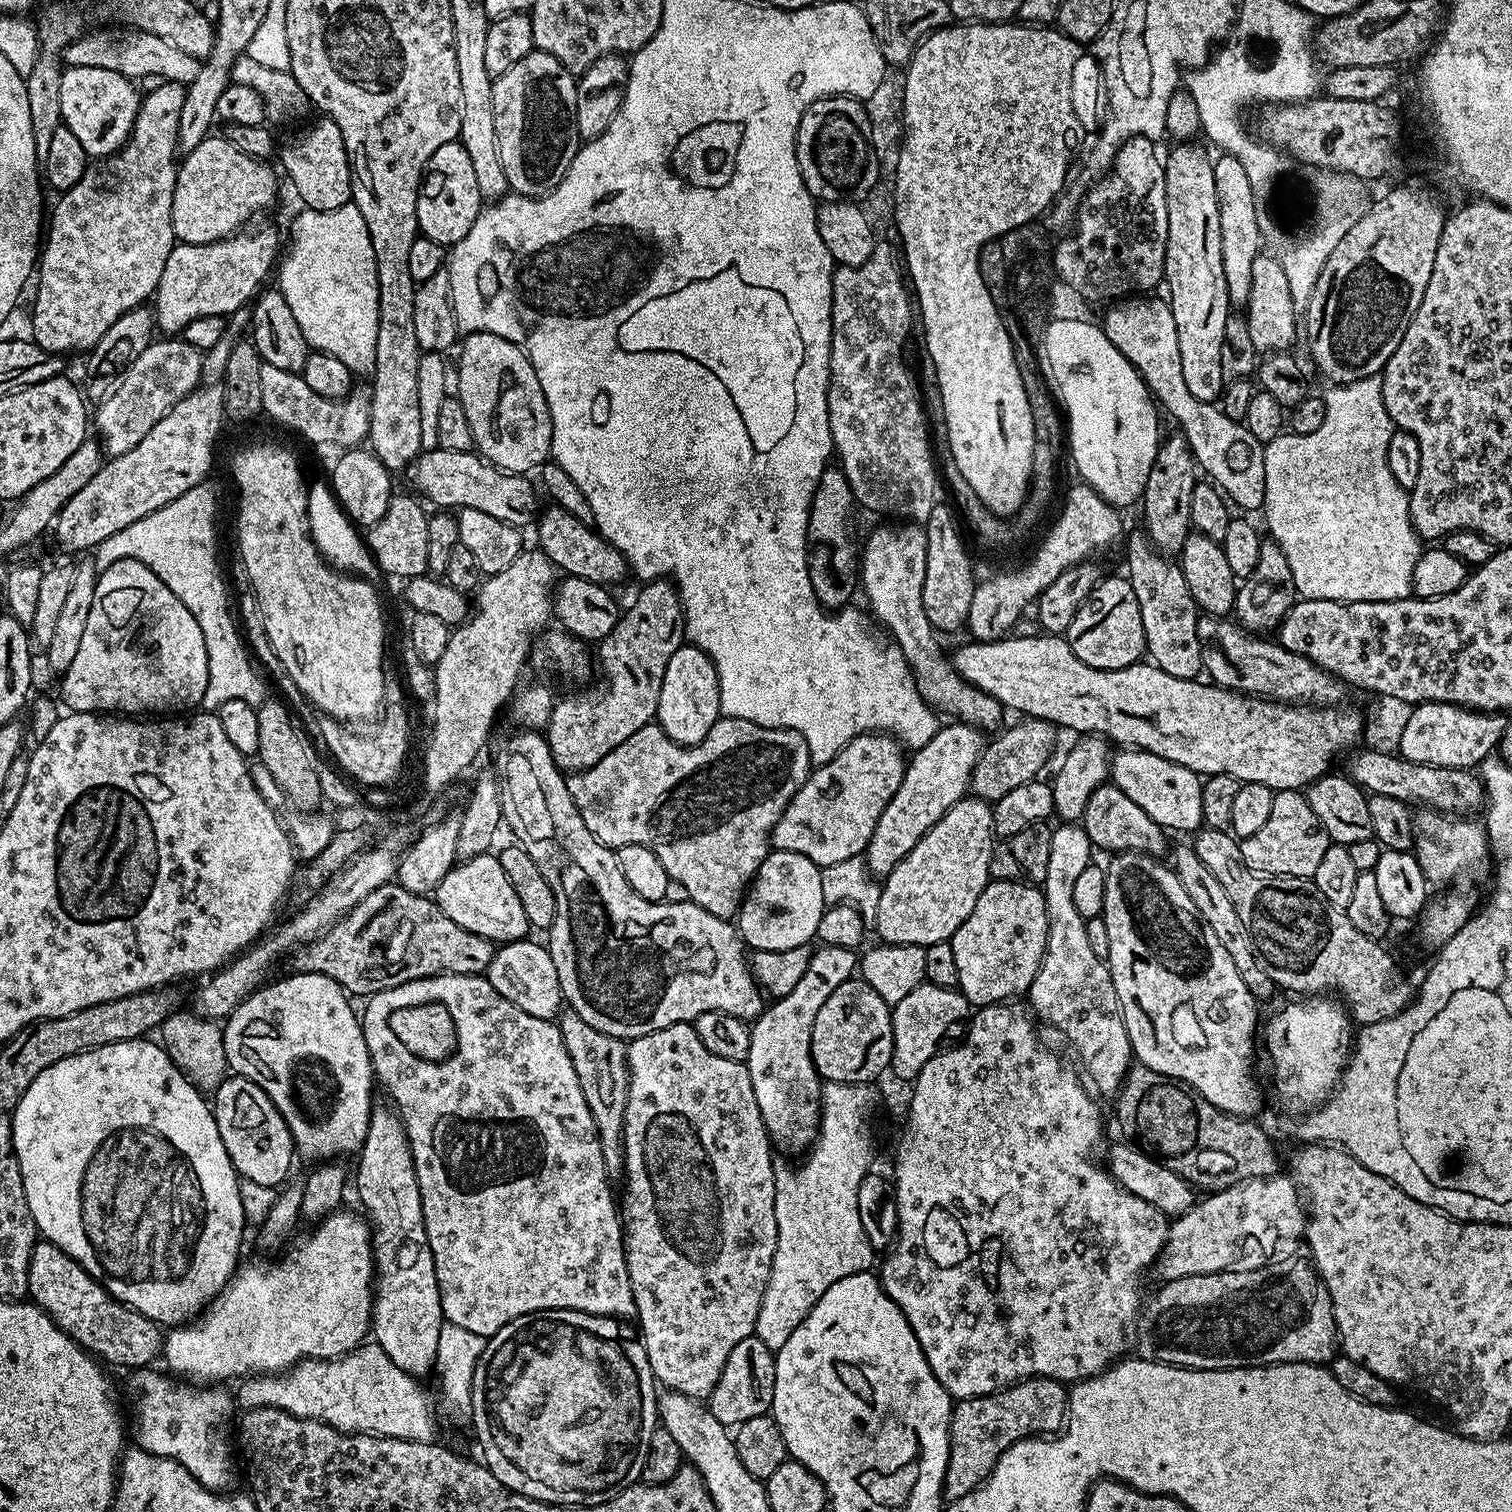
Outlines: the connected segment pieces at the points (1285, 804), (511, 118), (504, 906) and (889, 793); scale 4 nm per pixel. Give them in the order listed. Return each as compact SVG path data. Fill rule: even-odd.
M1285 788L1274 795L1274 807L1270 818L1258 834L1250 834L1240 840L1242 862L1250 870L1261 876L1302 876L1315 877L1318 866L1322 863L1322 854L1326 854L1330 841L1318 814L1310 810L1310 802L1303 791Z
M533 50L510 66L506 74L495 77L492 82L494 94L494 134L498 134L498 154L502 158L502 170L506 174L509 189L517 196L541 197L558 186L574 162L574 154L580 149L581 139L576 125L578 94L577 77L554 54Z
M496 854L475 856L457 863L442 878L434 893L436 905L444 911L446 918L458 922L466 930L493 942L523 940L529 935L530 925L506 870L502 870L500 857Z
M891 735L854 737L833 760L809 772L806 782L772 827L771 847L802 854L820 869L861 855L868 847L870 834L874 834L874 826L878 826L878 818L882 818L886 802L894 798L905 767L905 749Z

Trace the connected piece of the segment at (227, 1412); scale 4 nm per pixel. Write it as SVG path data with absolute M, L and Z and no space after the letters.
M152 1370L133 1371L128 1380L128 1396L132 1399L130 1428L136 1431L135 1443L151 1456L165 1456L186 1466L209 1492L227 1493L227 1488L236 1480L232 1469L234 1416L232 1420L231 1398L220 1386L193 1386L177 1382L163 1371L148 1371Z

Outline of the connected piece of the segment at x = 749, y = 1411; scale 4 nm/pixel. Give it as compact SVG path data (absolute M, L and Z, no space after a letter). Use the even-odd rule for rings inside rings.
M755 1334L742 1338L734 1350L730 1350L730 1358L726 1358L726 1366L722 1366L722 1374L714 1386L714 1390L706 1397L706 1406L726 1426L739 1426L742 1422L750 1422L750 1418L769 1415L774 1398L774 1370L776 1369L776 1353L771 1352Z

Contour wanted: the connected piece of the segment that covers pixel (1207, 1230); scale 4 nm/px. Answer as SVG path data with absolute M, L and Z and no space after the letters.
M1277 1174L1264 1179L1238 1182L1228 1189L1205 1195L1189 1212L1184 1212L1169 1223L1168 1240L1154 1265L1154 1272L1164 1282L1219 1272L1252 1272L1255 1268L1264 1267L1280 1254L1275 1252L1282 1251L1284 1244L1299 1236L1301 1239L1305 1232L1306 1208L1302 1203L1302 1193L1291 1175Z

